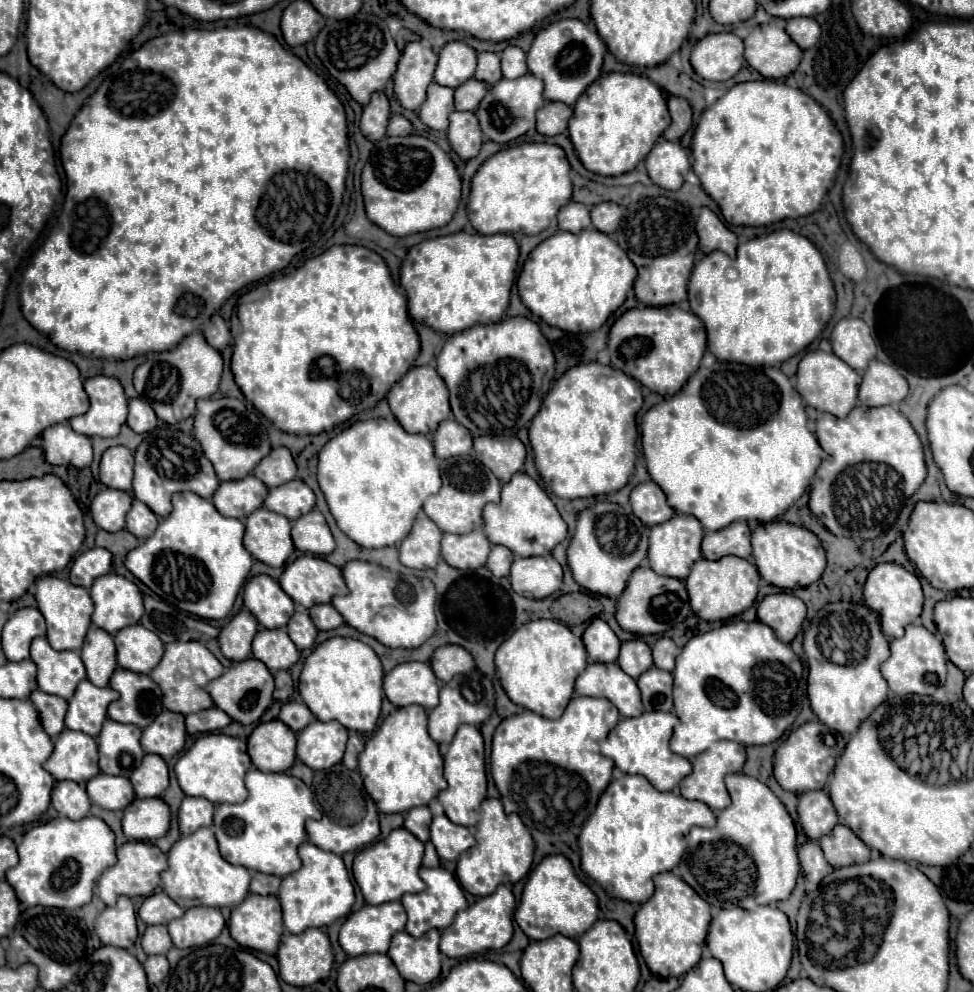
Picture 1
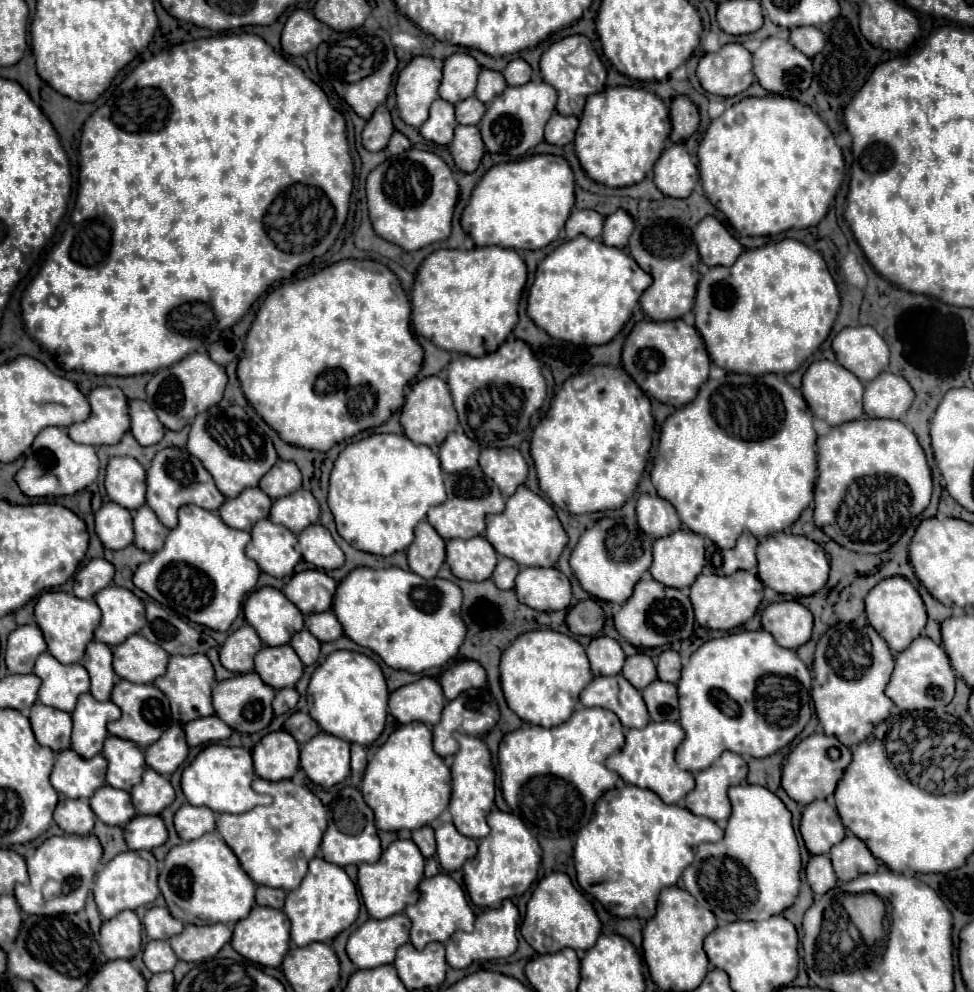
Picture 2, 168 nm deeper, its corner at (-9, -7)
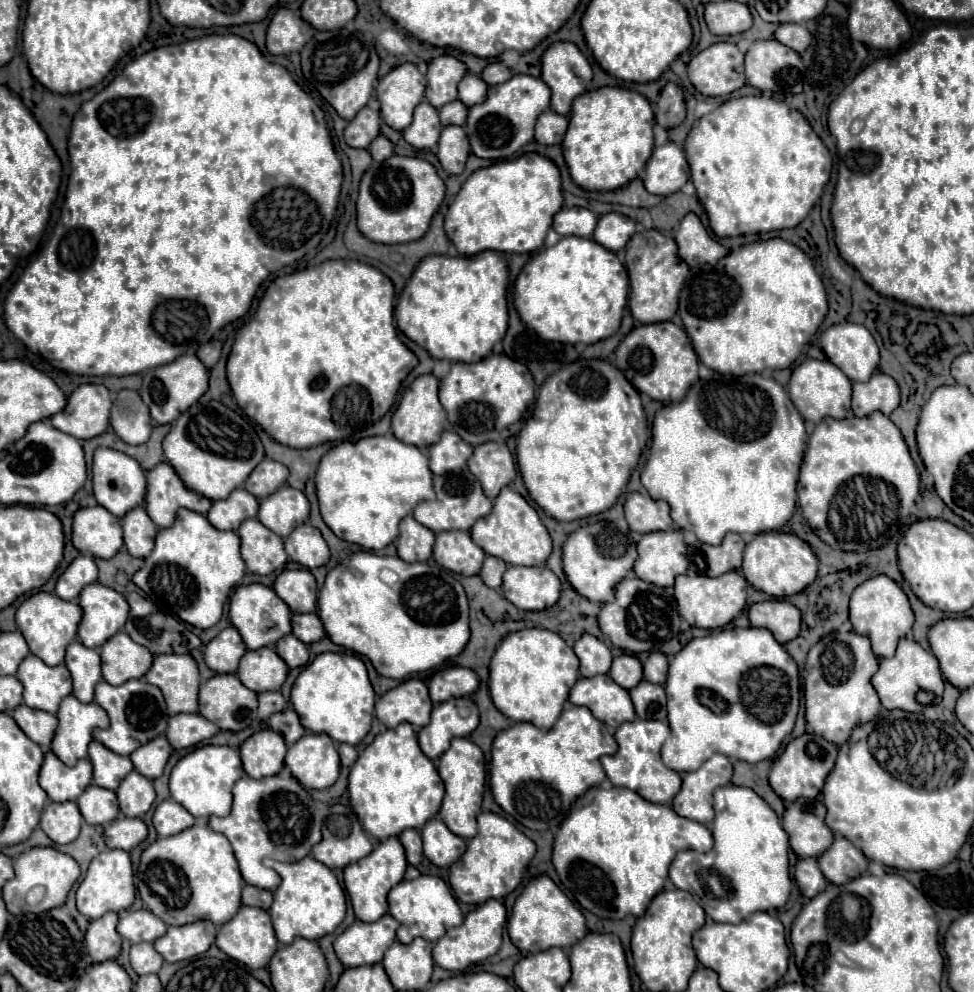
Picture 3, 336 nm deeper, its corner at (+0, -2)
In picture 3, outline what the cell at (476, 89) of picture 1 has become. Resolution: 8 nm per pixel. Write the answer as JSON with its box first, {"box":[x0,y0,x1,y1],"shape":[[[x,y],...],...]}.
{"box":[439,99,467,127],"shape":[[[459,99],[451,101],[441,107],[439,117],[441,117],[443,125],[461,125],[463,127],[467,121],[467,107],[463,107],[463,103],[459,103]]]}

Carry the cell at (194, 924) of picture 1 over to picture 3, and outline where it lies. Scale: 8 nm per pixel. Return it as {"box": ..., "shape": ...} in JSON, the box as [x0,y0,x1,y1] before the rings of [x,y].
{"box":[155,921,217,963],"shape":[[[195,921],[181,927],[169,927],[163,937],[155,941],[155,949],[165,961],[177,963],[205,953],[215,941],[217,927],[207,921]]]}

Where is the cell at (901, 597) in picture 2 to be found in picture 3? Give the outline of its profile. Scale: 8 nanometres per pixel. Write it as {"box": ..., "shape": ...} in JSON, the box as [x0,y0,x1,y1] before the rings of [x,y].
{"box":[849,575,915,657],"shape":[[[887,575],[871,577],[871,579],[867,579],[867,583],[861,583],[853,591],[851,603],[849,603],[849,615],[851,615],[853,629],[861,635],[869,635],[873,651],[879,657],[895,655],[895,647],[897,647],[899,639],[911,631],[913,621],[915,621],[915,615],[913,615],[913,609],[911,609],[907,595]]]}

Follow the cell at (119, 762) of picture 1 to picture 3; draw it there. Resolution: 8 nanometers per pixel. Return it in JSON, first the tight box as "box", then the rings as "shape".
{"box":[89,741,133,791],"shape":[[[99,741],[89,743],[89,761],[93,763],[93,781],[99,787],[115,791],[121,779],[133,769],[133,763],[125,755],[117,755]]]}

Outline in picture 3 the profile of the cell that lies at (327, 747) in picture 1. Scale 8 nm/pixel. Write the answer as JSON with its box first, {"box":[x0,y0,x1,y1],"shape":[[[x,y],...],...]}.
{"box":[285,731,341,789],"shape":[[[307,731],[303,739],[289,747],[285,765],[301,785],[311,789],[331,787],[337,781],[341,769],[335,741],[327,733],[311,731]]]}

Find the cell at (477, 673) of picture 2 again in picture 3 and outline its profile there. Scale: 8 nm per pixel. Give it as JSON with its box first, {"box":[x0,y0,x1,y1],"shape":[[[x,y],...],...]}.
{"box":[429,665,479,703],"shape":[[[459,665],[445,667],[429,679],[429,695],[435,703],[447,701],[449,697],[463,697],[475,693],[479,679],[475,671]]]}

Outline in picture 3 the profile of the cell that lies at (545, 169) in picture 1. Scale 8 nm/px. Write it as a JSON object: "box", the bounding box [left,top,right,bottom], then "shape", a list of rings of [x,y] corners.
{"box":[445,153,563,255],"shape":[[[539,153],[477,169],[459,189],[445,215],[445,233],[461,255],[481,251],[531,253],[543,247],[553,215],[563,207],[561,175],[555,163]]]}

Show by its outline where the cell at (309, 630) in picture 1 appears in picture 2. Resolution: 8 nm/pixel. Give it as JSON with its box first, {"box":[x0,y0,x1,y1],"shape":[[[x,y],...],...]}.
{"box":[290,630,320,666],"shape":[[[308,630],[296,632],[296,636],[292,636],[292,640],[290,640],[290,646],[300,656],[304,666],[314,664],[318,660],[318,656],[320,656],[320,642]]]}

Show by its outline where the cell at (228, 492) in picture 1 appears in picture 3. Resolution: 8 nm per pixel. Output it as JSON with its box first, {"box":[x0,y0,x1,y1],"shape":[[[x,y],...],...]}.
{"box":[207,489,259,531],"shape":[[[235,489],[227,499],[215,501],[207,513],[209,523],[215,529],[223,531],[237,531],[245,519],[257,515],[259,501],[247,493],[245,489]]]}

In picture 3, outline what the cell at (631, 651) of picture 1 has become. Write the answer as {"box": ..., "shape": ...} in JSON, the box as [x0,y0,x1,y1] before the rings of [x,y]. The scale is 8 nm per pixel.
{"box":[609,653,643,689],"shape":[[[623,653],[623,655],[613,659],[609,675],[621,687],[631,689],[631,687],[635,687],[643,679],[643,665],[641,665],[641,661],[635,655]]]}

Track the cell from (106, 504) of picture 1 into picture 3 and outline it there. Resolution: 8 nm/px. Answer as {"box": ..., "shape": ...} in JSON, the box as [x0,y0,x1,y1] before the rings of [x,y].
{"box":[73,507,123,559],"shape":[[[83,507],[75,513],[73,521],[73,545],[79,551],[89,551],[93,557],[109,559],[123,547],[123,531],[121,531],[121,519],[111,515],[105,507]]]}

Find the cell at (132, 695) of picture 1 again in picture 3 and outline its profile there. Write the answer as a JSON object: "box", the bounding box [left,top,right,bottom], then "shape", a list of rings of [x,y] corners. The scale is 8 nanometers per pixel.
{"box":[93,679,167,755],"shape":[[[129,679],[123,685],[111,685],[107,681],[99,681],[95,687],[95,703],[99,703],[109,719],[111,725],[109,729],[95,729],[93,737],[95,741],[103,743],[107,749],[119,753],[119,755],[129,755],[133,753],[141,743],[163,735],[167,729],[167,711],[165,711],[165,699],[159,691],[159,687],[143,681],[143,679]]]}

